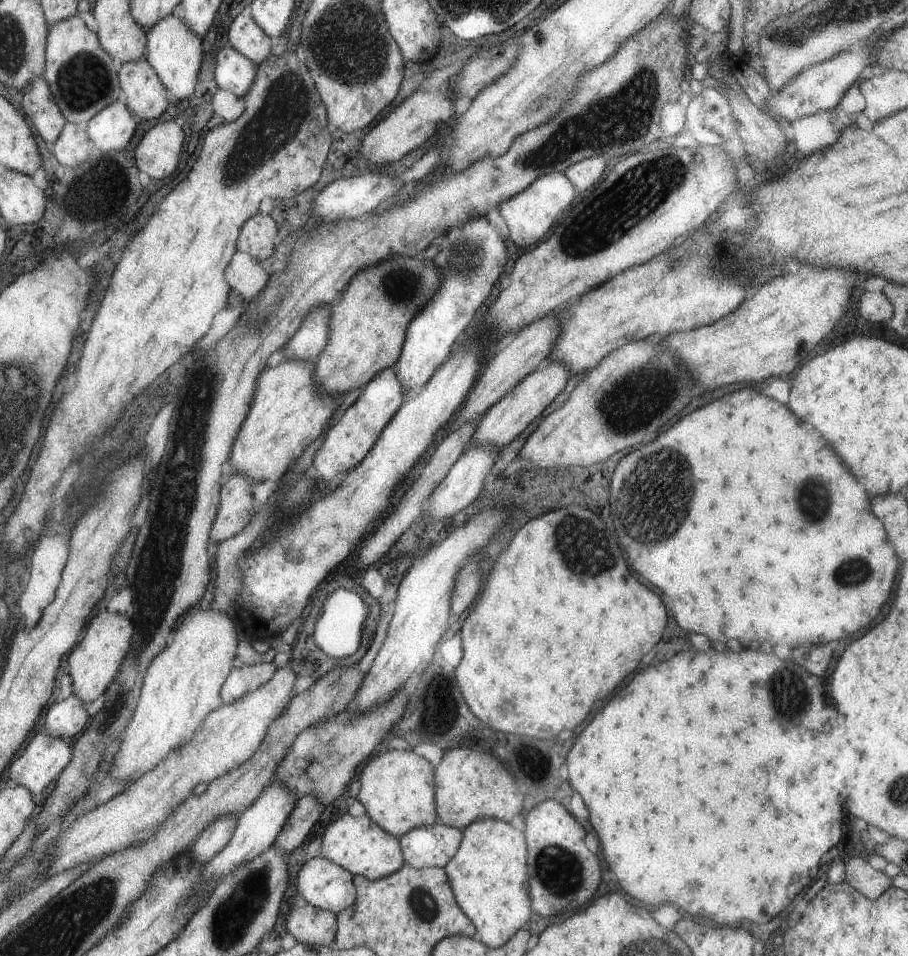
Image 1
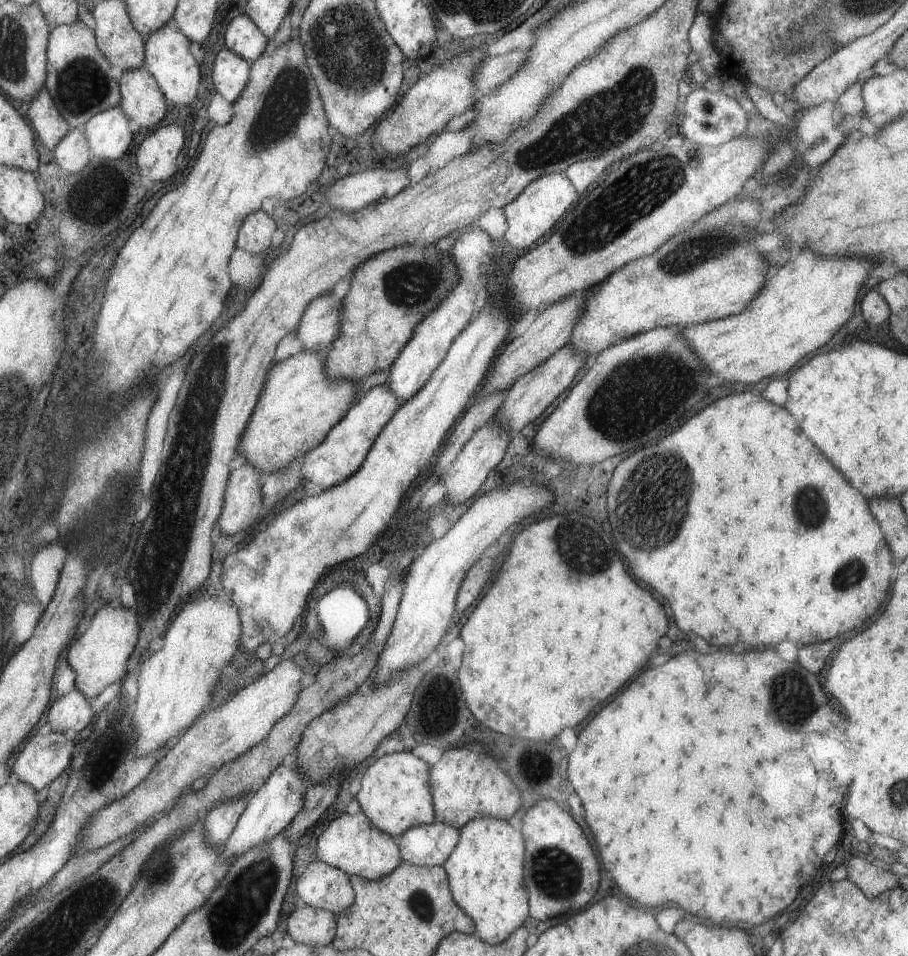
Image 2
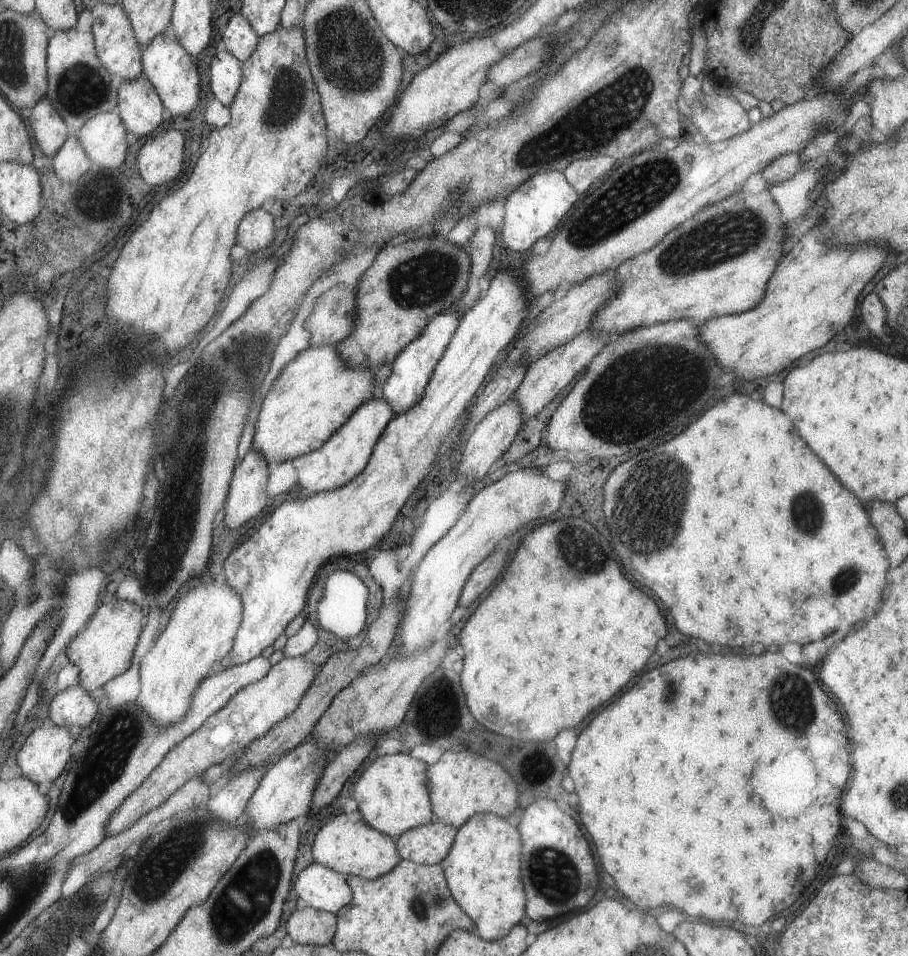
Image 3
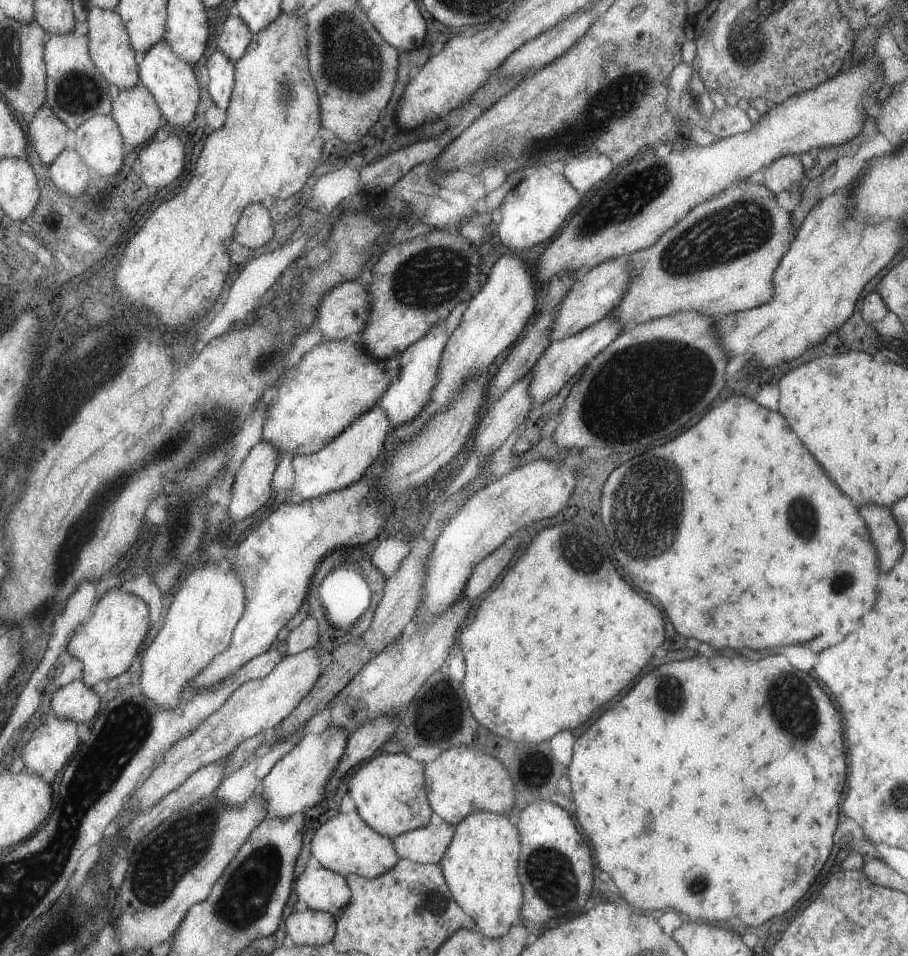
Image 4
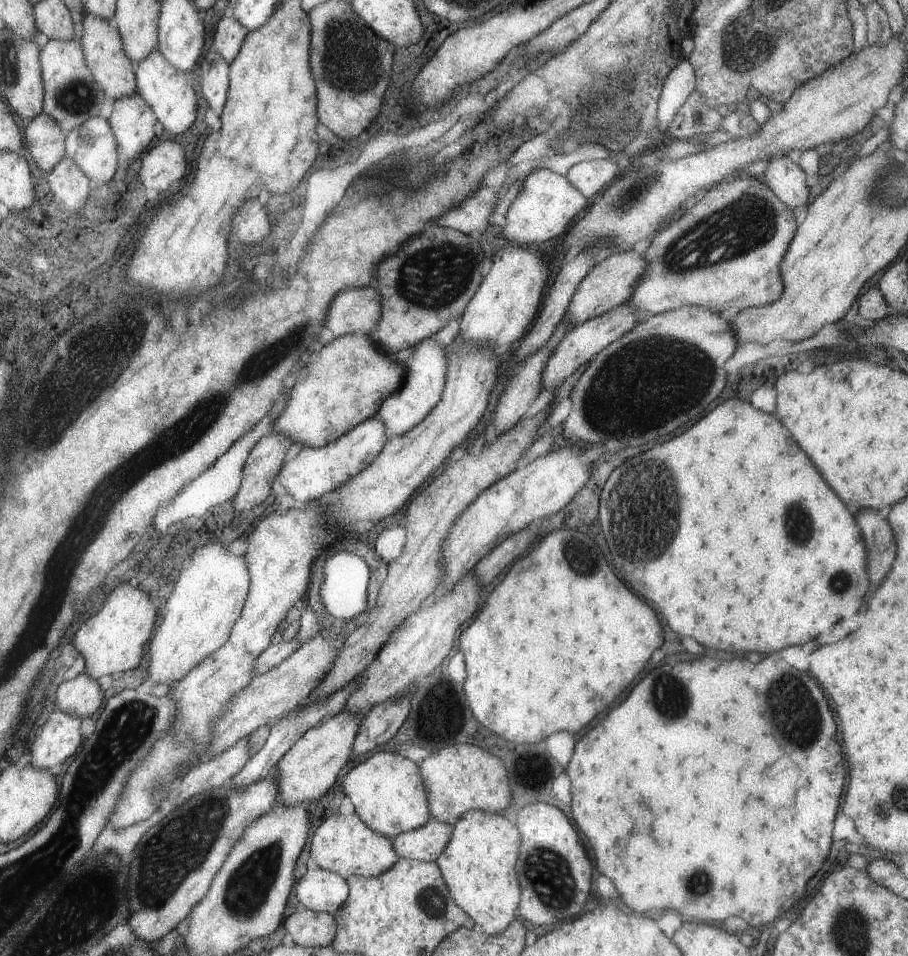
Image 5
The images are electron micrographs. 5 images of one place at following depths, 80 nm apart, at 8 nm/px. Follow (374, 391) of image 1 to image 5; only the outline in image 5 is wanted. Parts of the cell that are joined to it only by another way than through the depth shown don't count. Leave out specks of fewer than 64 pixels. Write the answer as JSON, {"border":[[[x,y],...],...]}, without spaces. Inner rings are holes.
{"border":[[[376,415],[370,416],[325,446],[316,449],[303,447],[282,466],[277,477],[294,500],[305,503],[315,501],[322,494],[334,491],[349,478],[365,470],[377,458],[388,439],[389,435],[381,419]]]}

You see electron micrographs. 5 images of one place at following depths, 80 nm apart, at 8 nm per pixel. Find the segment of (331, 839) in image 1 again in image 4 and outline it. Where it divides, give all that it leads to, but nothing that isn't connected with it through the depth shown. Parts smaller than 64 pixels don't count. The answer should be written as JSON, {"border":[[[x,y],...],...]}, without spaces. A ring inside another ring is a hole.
{"border":[[[356,811],[338,813],[322,824],[311,838],[310,854],[321,867],[332,870],[335,874],[344,877],[356,874],[366,879],[381,876],[391,870],[399,859],[392,839],[369,828]]]}

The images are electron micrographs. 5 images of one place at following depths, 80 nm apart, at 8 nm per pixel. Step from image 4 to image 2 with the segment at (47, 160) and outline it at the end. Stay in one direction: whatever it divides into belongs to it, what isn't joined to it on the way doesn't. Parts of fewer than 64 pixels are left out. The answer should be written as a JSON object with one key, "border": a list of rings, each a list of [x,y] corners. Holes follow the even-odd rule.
{"border":[[[44,87],[27,104],[25,115],[33,126],[33,132],[37,134],[38,142],[44,148],[53,150],[69,132],[67,122],[53,105],[53,100]]]}

